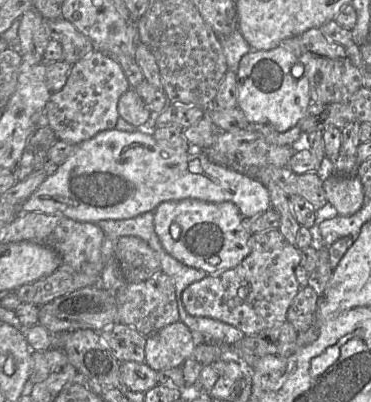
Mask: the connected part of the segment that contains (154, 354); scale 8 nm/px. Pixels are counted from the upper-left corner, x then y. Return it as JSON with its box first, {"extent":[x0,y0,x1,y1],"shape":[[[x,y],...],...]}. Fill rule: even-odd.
{"extent":[145,321,197,371],"shape":[[[181,321],[149,335],[145,346],[145,363],[155,371],[181,367],[191,356],[197,338]]]}

